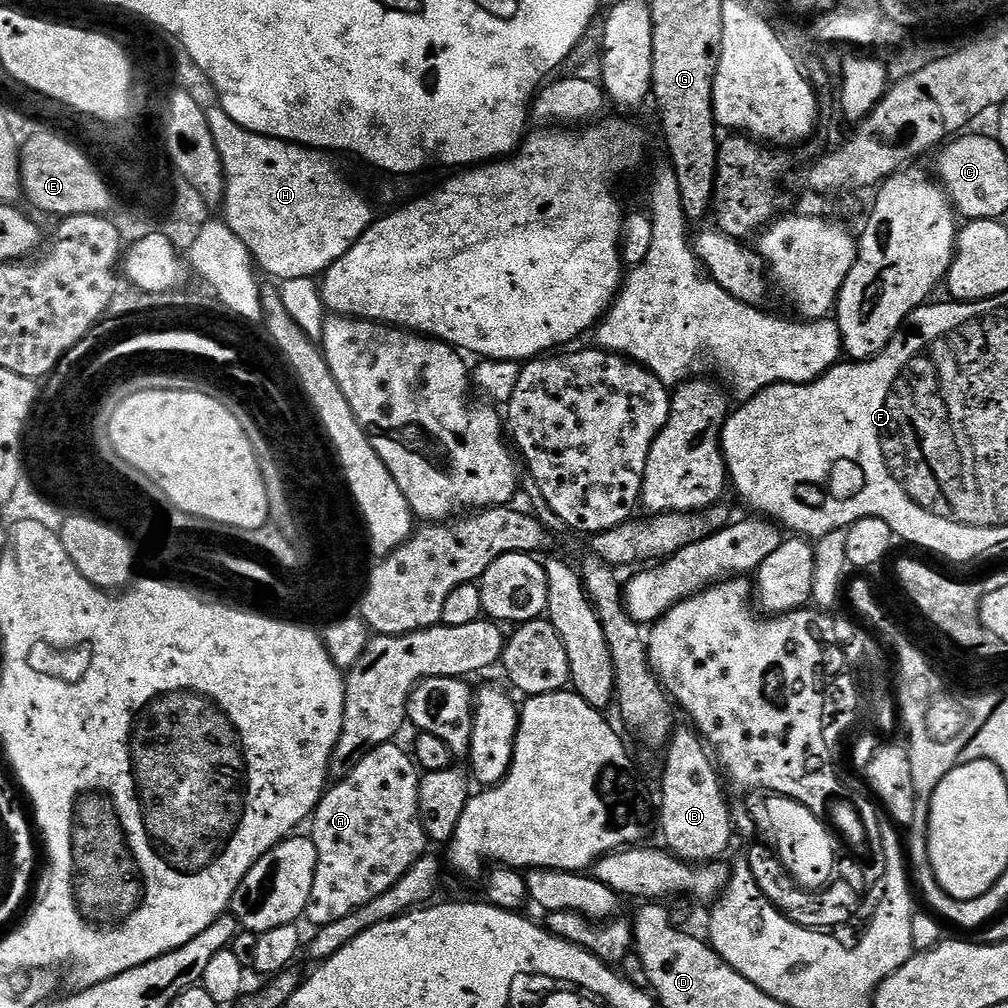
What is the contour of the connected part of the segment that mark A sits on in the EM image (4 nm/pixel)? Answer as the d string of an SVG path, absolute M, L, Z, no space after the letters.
M393 742L370 750L346 778L325 791L310 817L318 862L303 919L316 928L338 922L358 906L366 906L370 898L386 894L425 855L426 837L418 810L422 773L415 759L398 745Z

